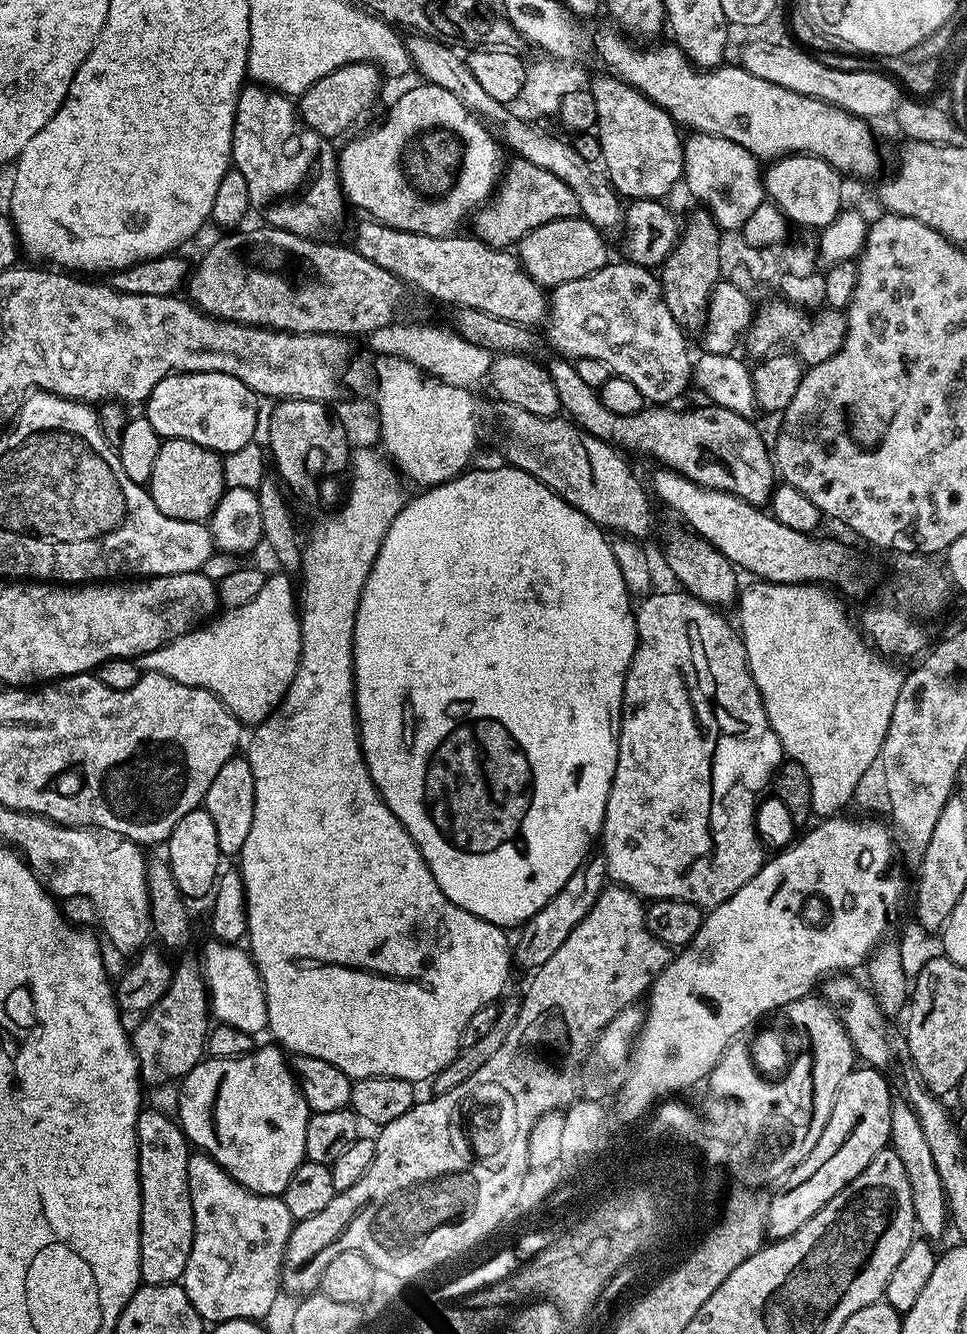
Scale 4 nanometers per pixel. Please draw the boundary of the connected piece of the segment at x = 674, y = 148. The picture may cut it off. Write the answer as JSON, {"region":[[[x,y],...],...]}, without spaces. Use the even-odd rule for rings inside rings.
{"region":[[[607,70],[601,71],[601,73],[601,76],[593,75],[591,77],[590,90],[594,94],[594,110],[596,111],[596,127],[594,129],[594,135],[596,139],[600,141],[599,159],[601,161],[604,160],[602,168],[607,175],[608,183],[620,193],[621,197],[627,198],[629,201],[660,200],[661,198],[664,198],[664,195],[666,195],[675,184],[679,185],[681,183],[684,175],[684,142],[681,129],[678,127],[676,121],[672,119],[672,116],[667,110],[660,108],[650,100],[647,100],[647,98],[645,98],[645,96],[634,86],[630,86],[624,80],[619,80],[619,78],[612,75],[612,73]]]}

